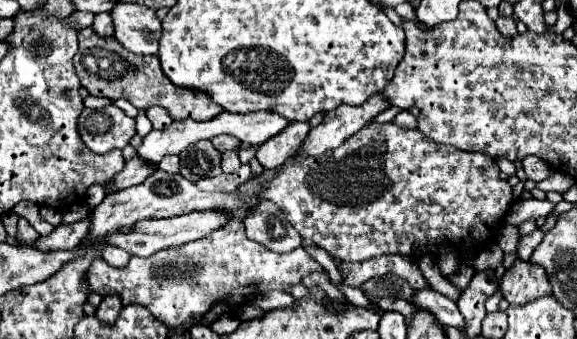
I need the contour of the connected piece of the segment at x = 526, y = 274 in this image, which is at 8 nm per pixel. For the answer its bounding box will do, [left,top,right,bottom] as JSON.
[499,260,551,304]

